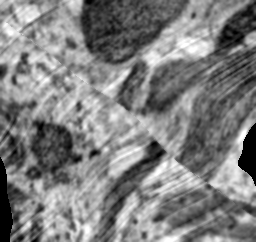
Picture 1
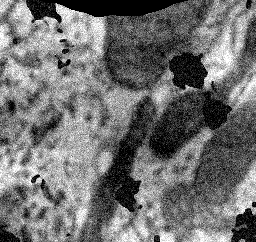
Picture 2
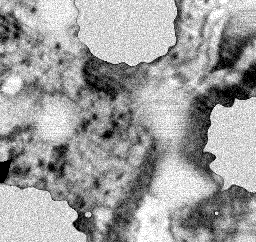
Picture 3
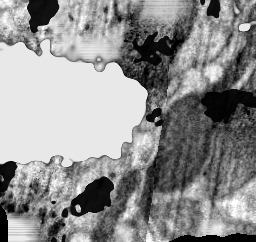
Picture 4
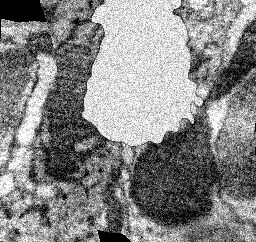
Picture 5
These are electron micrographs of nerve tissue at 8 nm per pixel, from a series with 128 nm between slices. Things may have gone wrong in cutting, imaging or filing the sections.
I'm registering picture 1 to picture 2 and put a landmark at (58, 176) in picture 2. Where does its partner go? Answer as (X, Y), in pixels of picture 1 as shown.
(74, 194)

